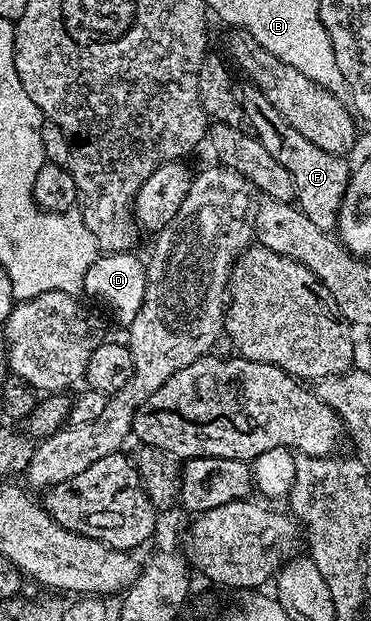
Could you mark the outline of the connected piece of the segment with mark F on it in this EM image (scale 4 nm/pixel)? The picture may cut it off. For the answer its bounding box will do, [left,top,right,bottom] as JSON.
[239,81,350,232]

